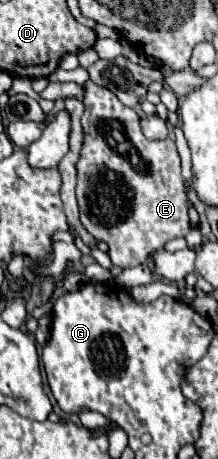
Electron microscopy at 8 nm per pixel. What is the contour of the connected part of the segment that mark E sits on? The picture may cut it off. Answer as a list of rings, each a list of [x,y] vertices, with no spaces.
[[[86,80],[84,82],[84,114],[82,114],[82,128],[84,128],[84,142],[82,142],[82,150],[80,150],[80,158],[76,162],[76,198],[78,198],[78,206],[80,206],[80,222],[82,226],[86,228],[88,234],[94,236],[96,244],[104,242],[108,244],[108,258],[112,260],[114,266],[120,266],[120,268],[130,268],[130,266],[140,266],[148,260],[150,252],[162,248],[168,240],[172,238],[184,238],[188,232],[190,232],[190,218],[188,218],[188,200],[186,200],[186,190],[184,190],[184,178],[182,178],[182,172],[180,172],[180,156],[178,156],[178,150],[176,150],[176,144],[174,140],[150,140],[144,136],[142,132],[142,126],[140,126],[140,116],[136,114],[136,110],[124,106],[118,96],[114,92],[110,92],[108,88],[104,86],[98,86],[94,84],[92,80]]]

